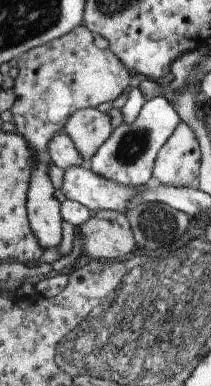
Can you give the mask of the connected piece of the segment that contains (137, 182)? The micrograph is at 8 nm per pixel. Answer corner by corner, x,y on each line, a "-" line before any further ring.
166,98
150,100
144,106
138,120
134,120
132,124
122,124
114,130
110,140
92,158
90,168
114,182
126,184
126,186
138,186
138,188
148,186
150,182
154,182
154,168
158,162
158,154
164,148
164,144
174,136
180,122
182,122
180,112

